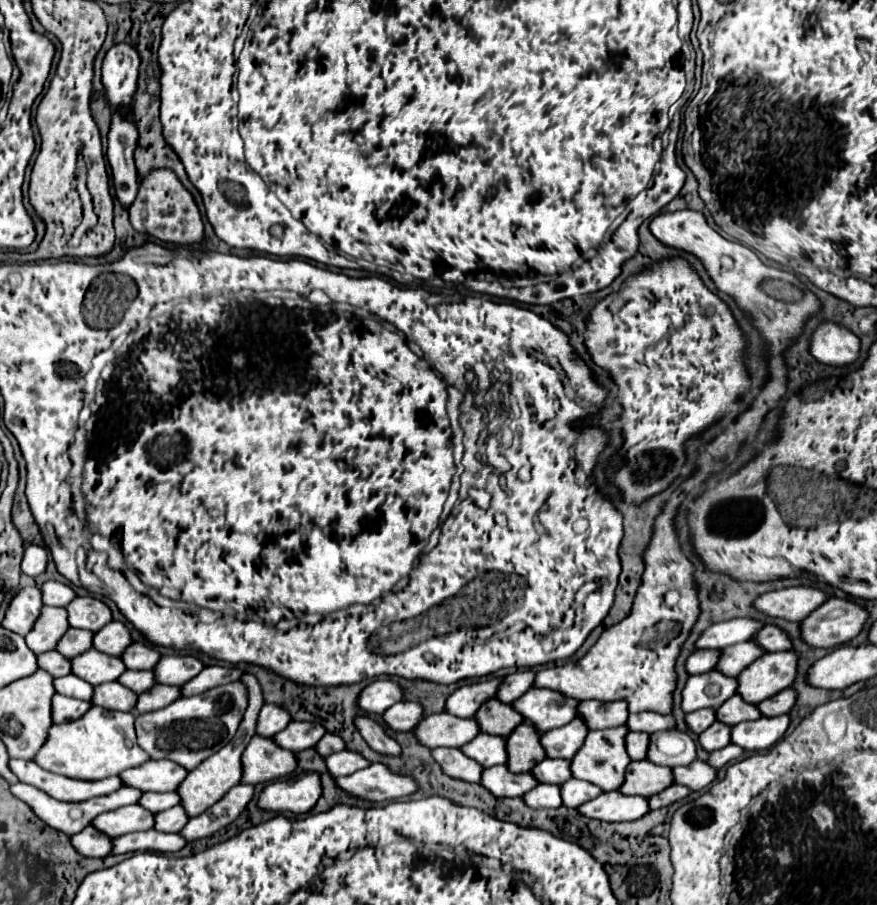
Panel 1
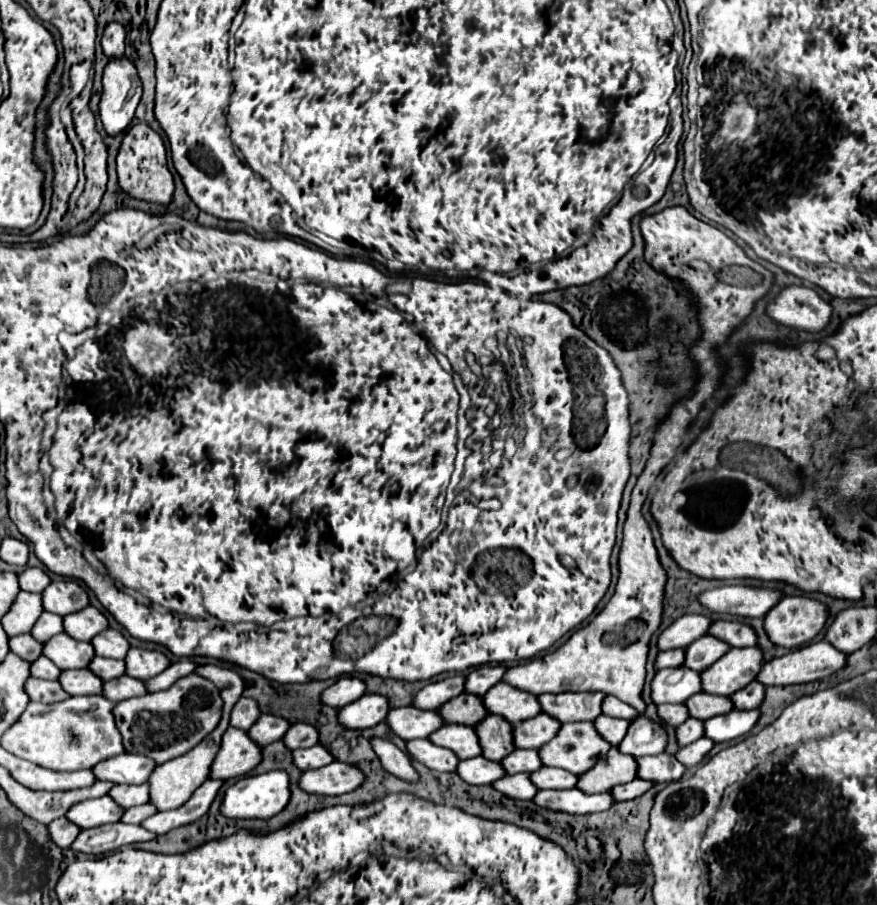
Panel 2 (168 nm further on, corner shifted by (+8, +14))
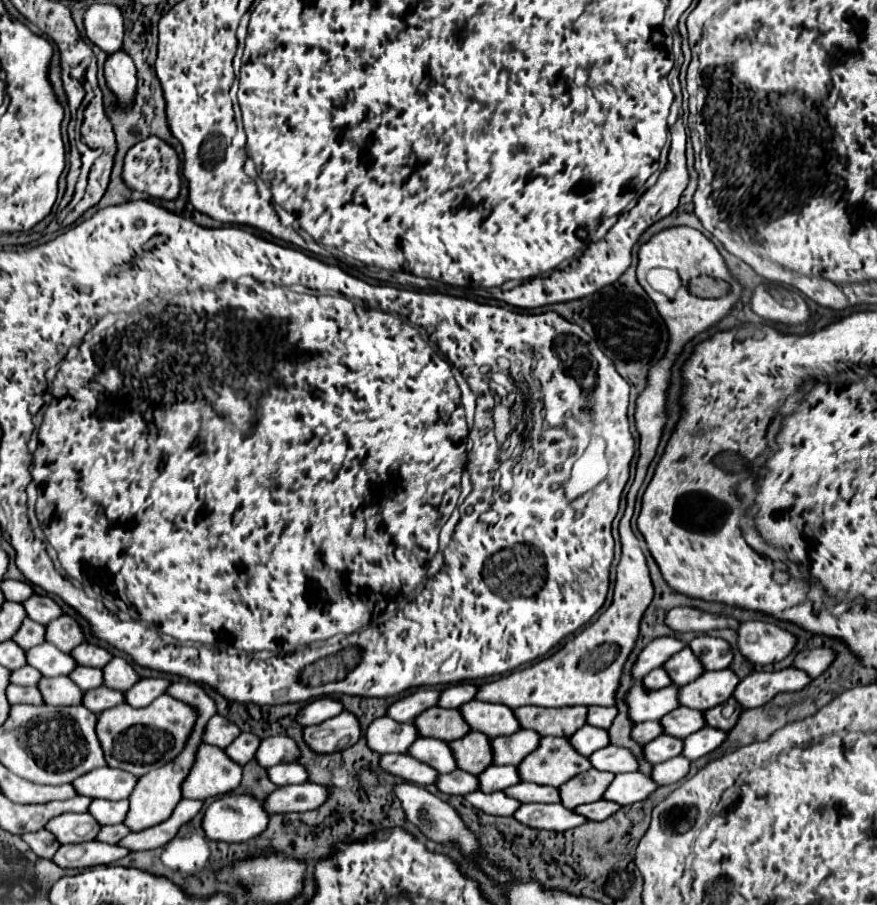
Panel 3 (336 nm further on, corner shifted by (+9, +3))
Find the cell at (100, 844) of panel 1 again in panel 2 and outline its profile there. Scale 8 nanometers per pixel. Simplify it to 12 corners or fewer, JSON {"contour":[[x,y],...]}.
{"contour":[[56,818],[46,828],[58,848],[68,848],[80,828],[66,818]]}

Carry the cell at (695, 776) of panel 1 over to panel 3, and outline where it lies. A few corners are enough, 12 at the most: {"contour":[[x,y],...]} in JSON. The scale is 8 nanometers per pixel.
{"contour":[[641,771],[621,773],[603,799],[645,801],[661,785]]}

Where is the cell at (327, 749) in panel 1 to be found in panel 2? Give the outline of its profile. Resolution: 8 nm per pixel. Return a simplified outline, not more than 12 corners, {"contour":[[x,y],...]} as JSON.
{"contour":[[290,724],[282,736],[288,750],[318,744],[314,726]]}

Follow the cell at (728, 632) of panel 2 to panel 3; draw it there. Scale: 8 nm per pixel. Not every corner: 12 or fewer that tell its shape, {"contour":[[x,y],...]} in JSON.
{"contour":[[695,637],[689,647],[705,669],[725,669],[733,663],[725,639]]}

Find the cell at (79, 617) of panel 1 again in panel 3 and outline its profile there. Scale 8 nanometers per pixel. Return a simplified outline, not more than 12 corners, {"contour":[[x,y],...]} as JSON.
{"contour":[[41,595],[23,601],[27,617],[47,625],[63,615],[51,597]]}

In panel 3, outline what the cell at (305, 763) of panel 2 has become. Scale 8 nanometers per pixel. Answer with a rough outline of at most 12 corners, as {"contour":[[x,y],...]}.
{"contour":[[293,763],[275,765],[269,779],[283,785],[297,785],[309,779],[307,769]]}

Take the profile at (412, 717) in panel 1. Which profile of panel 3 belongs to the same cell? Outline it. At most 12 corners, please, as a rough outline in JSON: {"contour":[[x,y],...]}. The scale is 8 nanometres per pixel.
{"contour":[[349,711],[303,729],[317,753],[343,751],[363,731]]}

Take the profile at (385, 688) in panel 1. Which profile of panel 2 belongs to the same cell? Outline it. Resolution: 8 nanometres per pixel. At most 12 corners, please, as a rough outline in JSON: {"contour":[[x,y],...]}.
{"contour":[[338,678],[320,694],[324,706],[342,708],[364,694],[364,682]]}

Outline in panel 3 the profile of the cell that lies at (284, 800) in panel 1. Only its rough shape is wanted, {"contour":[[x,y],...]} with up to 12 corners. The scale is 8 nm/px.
{"contour":[[253,795],[209,805],[209,839],[239,843],[261,835],[269,813]]}

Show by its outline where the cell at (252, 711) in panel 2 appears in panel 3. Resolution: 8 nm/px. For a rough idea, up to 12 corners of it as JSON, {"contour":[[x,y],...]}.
{"contour":[[223,715],[207,723],[203,741],[227,747],[241,729]]}

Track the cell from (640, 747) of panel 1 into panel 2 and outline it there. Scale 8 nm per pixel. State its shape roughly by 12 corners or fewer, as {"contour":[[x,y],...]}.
{"contour":[[608,718],[594,720],[596,732],[616,746],[628,730],[628,720]]}

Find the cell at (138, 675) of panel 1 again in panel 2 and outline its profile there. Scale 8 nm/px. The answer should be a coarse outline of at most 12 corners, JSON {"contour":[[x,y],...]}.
{"contour":[[94,656],[88,664],[102,680],[124,674],[124,660]]}

